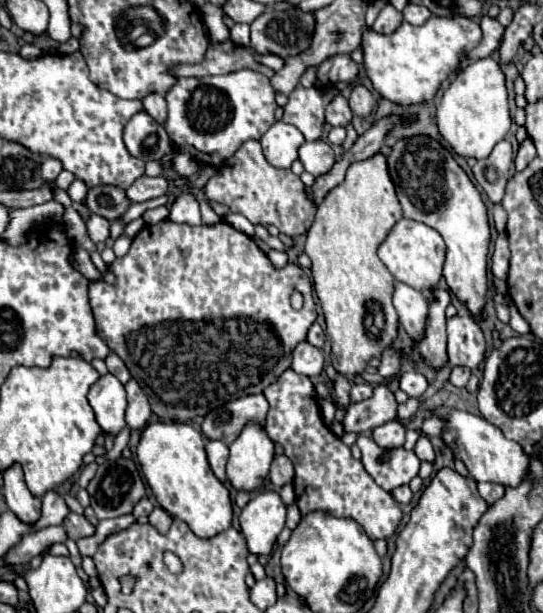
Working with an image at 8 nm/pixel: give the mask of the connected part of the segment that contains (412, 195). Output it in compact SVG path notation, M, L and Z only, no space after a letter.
M419 134L397 140L387 156L387 166L397 198L403 206L403 216L423 222L441 234L447 244L443 276L449 292L469 308L475 320L479 320L487 296L487 254L491 242L487 206L479 190L467 172L455 162L453 154L431 136Z

